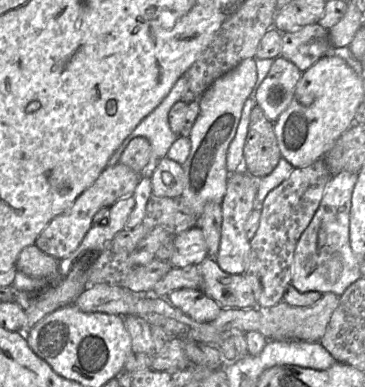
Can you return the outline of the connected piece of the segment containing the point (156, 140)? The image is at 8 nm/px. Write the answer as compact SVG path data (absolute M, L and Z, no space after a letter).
M183 75L176 81L161 103L125 138L108 160L107 166L113 166L119 162L122 153L132 139L145 137L150 142L151 154L147 165L140 172L140 175L150 179L159 160L166 157L169 148L179 136L169 126L168 113L176 102L181 101L183 94L188 90L187 79Z

